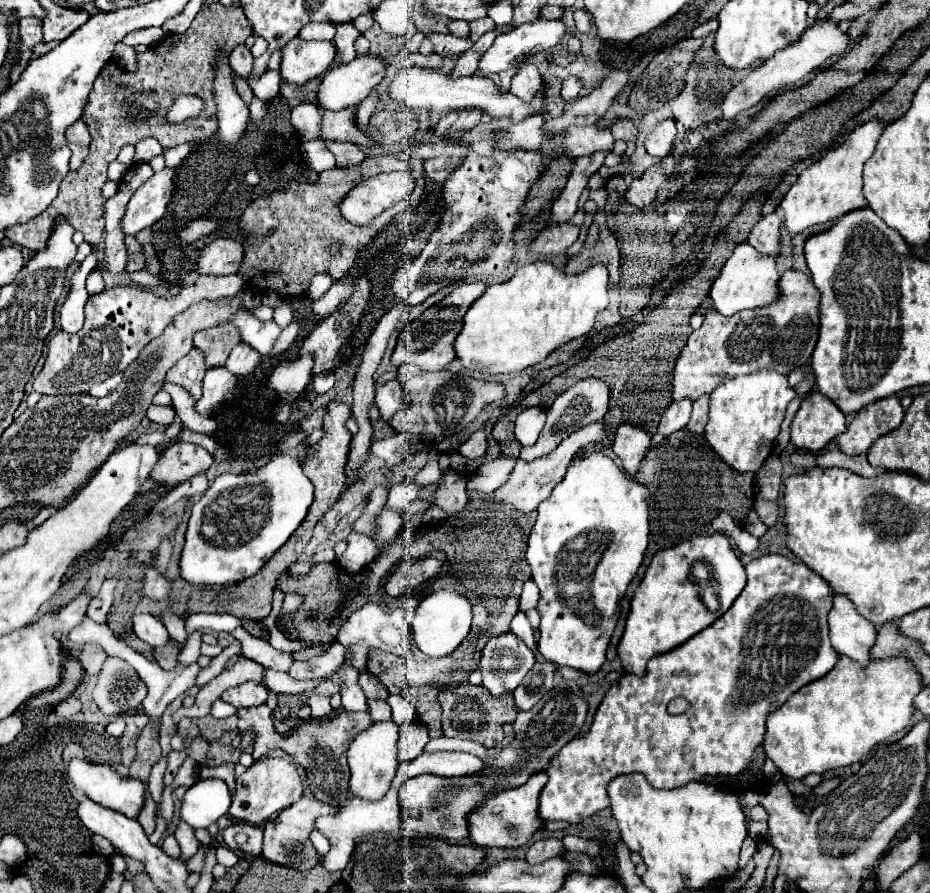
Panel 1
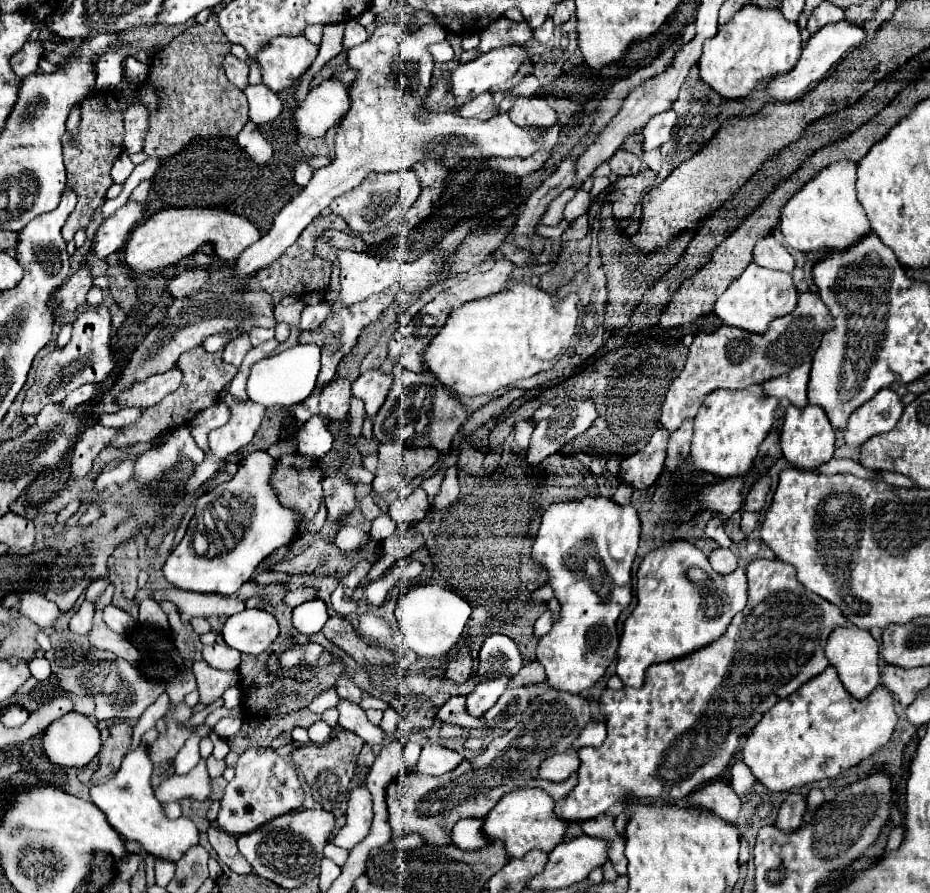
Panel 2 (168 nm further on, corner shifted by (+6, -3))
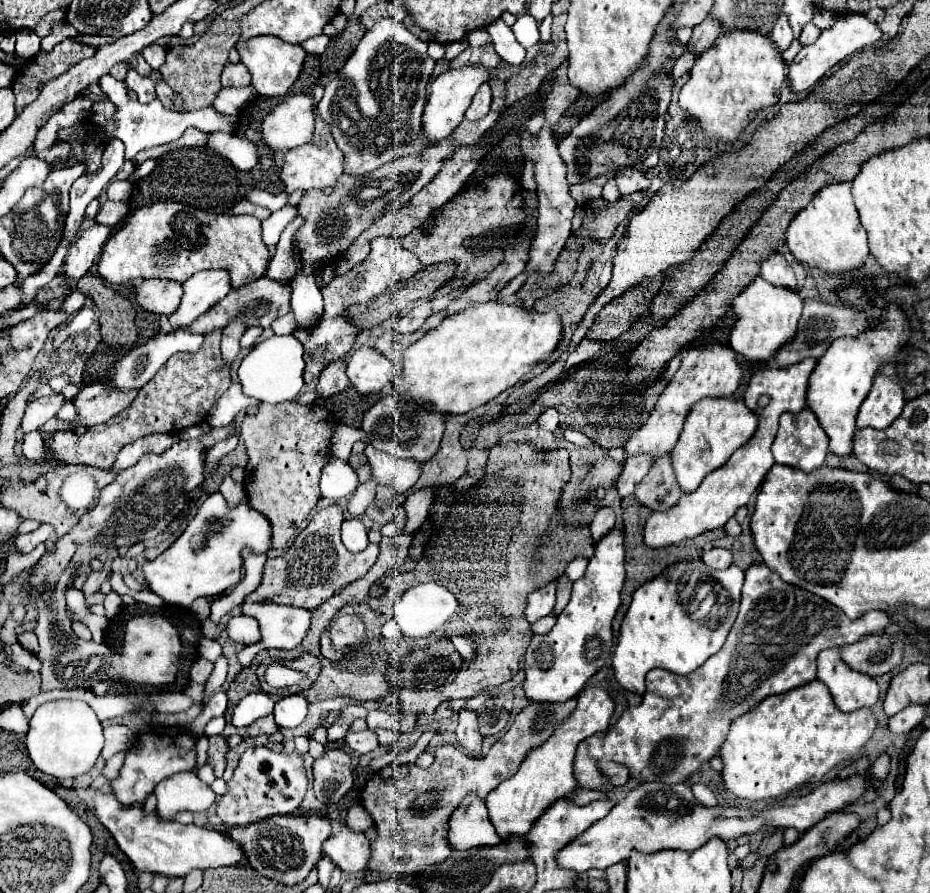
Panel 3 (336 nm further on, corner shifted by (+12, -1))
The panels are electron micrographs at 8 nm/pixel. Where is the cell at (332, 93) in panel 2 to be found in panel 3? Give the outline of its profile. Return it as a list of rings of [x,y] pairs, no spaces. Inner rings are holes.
[[[288,95],[262,121],[266,145],[274,151],[286,151],[308,143],[314,131],[314,109],[312,95]]]

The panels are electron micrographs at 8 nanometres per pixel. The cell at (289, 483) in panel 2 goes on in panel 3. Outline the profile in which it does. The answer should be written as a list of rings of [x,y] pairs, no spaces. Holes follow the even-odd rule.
[[[294,401],[268,405],[262,403],[256,415],[242,421],[240,435],[248,449],[246,493],[254,509],[264,513],[272,523],[272,547],[284,549],[294,537],[300,523],[320,501],[320,471],[328,461],[328,447],[334,419],[320,405],[298,405]]]

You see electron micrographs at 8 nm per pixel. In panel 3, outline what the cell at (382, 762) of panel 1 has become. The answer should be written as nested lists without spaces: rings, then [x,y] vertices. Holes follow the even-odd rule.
[[[342,821],[340,829],[324,841],[322,851],[346,873],[364,871],[368,867],[370,843],[362,831],[354,831],[346,821]]]

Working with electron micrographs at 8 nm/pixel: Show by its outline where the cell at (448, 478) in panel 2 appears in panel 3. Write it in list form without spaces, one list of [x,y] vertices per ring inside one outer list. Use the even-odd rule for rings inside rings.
[[[424,487],[424,489],[412,491],[406,497],[406,501],[404,501],[406,515],[408,515],[408,521],[406,521],[406,529],[404,531],[418,529],[426,521],[432,503],[434,503],[434,489],[432,487]]]

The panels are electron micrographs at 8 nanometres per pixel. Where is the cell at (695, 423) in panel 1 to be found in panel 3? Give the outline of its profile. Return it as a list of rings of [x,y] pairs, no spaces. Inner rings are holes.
[[[670,453],[662,455],[662,459],[654,463],[654,467],[638,485],[634,495],[642,505],[650,507],[652,511],[664,511],[676,505],[682,491],[680,485],[676,483],[676,475],[672,473]]]

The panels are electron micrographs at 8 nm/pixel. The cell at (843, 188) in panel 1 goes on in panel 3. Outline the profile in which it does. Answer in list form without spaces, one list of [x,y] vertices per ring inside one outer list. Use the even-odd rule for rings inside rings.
[[[830,183],[820,189],[812,201],[796,213],[786,229],[786,247],[796,257],[796,261],[808,263],[812,267],[822,267],[830,273],[848,271],[860,267],[868,257],[866,231],[860,225],[858,211],[850,193],[850,183]]]

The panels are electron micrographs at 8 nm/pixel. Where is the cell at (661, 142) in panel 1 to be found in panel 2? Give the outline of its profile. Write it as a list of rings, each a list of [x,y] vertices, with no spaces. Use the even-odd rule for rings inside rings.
[[[668,109],[668,111],[662,111],[658,113],[654,119],[648,121],[648,125],[644,127],[644,143],[642,143],[642,149],[644,151],[652,151],[652,149],[658,149],[660,145],[664,145],[668,139],[670,139],[670,133],[672,133],[672,127],[676,123],[676,113],[674,109]]]

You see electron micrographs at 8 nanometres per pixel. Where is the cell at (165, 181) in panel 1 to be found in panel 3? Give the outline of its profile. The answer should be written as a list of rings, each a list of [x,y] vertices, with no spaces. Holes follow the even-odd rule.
[[[94,223],[70,245],[70,253],[64,263],[64,273],[68,281],[80,279],[90,271],[90,267],[100,259],[100,251],[104,243],[110,239],[110,235],[112,235],[110,225]]]

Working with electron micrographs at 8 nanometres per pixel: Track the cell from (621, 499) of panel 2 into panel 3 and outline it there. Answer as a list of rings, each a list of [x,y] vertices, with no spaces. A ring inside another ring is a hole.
[[[600,505],[594,513],[594,519],[590,523],[590,531],[592,531],[592,539],[598,541],[602,535],[606,535],[616,523],[616,513],[612,507],[604,507]]]

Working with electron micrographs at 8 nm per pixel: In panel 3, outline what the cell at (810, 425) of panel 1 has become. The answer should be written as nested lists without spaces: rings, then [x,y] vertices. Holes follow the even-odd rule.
[[[808,407],[802,409],[800,413],[784,413],[780,417],[780,429],[772,443],[772,455],[776,463],[792,465],[796,469],[802,469],[804,473],[810,473],[824,465],[826,453],[828,453],[828,435],[824,433],[816,415]]]

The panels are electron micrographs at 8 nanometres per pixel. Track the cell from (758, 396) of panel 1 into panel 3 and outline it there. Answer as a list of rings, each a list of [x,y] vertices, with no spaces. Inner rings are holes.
[[[702,399],[696,403],[686,417],[676,447],[672,449],[672,465],[682,491],[694,491],[708,473],[722,467],[736,449],[750,441],[758,423],[758,415],[746,407],[744,399]]]

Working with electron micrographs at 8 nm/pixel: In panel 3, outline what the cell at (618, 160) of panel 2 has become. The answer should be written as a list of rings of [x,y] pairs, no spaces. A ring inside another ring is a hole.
[[[624,167],[624,171],[616,175],[616,185],[622,195],[630,195],[634,191],[646,191],[650,187],[650,181],[644,177],[642,171],[636,171],[634,167]]]

